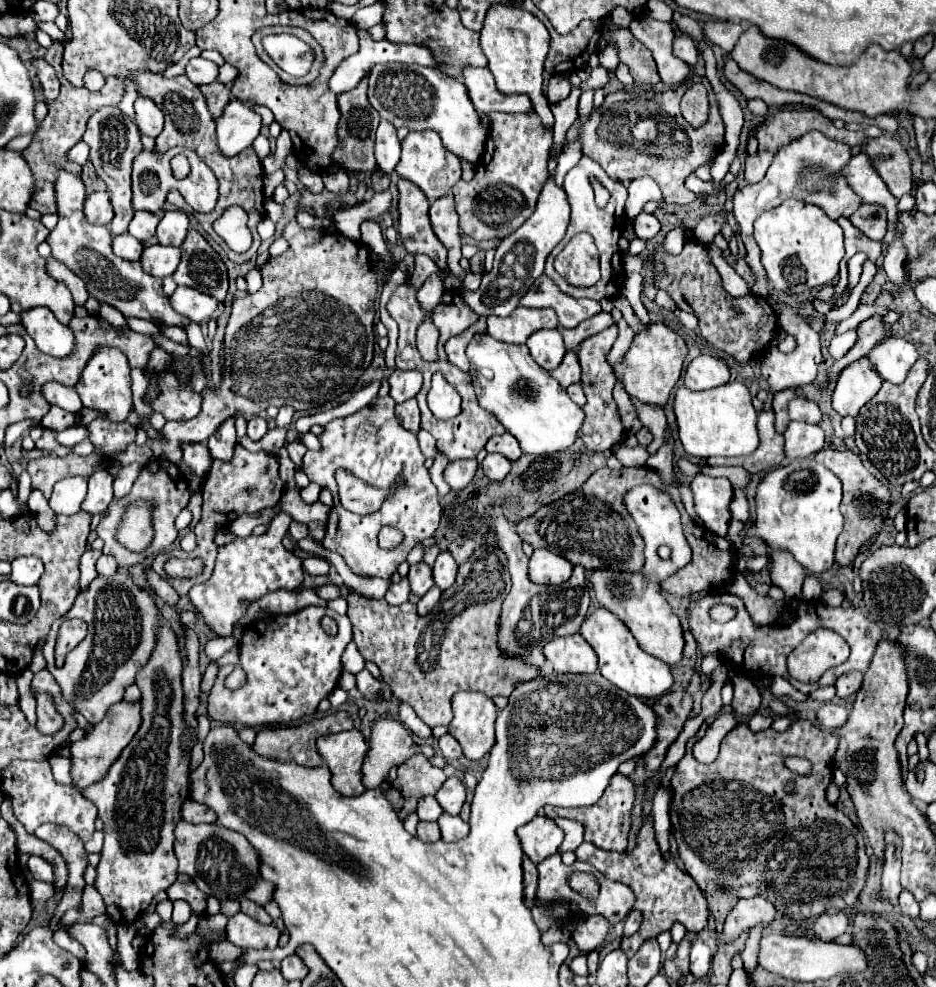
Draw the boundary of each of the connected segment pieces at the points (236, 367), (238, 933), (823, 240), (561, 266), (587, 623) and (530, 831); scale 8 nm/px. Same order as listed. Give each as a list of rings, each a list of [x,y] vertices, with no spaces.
[[[291,220],[285,224],[281,236],[289,242],[289,250],[277,258],[269,258],[263,266],[259,266],[261,278],[263,278],[263,286],[249,296],[243,296],[239,300],[233,300],[233,310],[225,328],[225,374],[223,374],[223,382],[219,384],[217,392],[215,390],[205,390],[203,394],[203,408],[199,412],[197,418],[187,420],[187,422],[165,422],[163,430],[159,432],[163,440],[147,440],[147,446],[153,450],[155,458],[165,458],[173,464],[177,464],[181,460],[181,444],[183,442],[207,442],[207,438],[219,428],[219,424],[227,418],[233,416],[237,410],[239,412],[247,412],[247,414],[259,414],[263,410],[267,410],[269,406],[283,406],[283,404],[291,404],[295,410],[303,412],[303,410],[311,410],[317,408],[321,404],[325,404],[327,400],[333,400],[335,396],[347,392],[353,388],[355,380],[363,374],[363,370],[371,364],[373,358],[373,346],[375,346],[375,332],[373,332],[373,320],[375,320],[375,298],[377,298],[377,274],[371,268],[371,260],[369,260],[369,248],[365,248],[361,242],[351,242],[349,238],[343,238],[343,234],[339,234],[337,230],[313,230],[313,228],[301,228],[297,224],[297,220]]]
[[[239,912],[235,916],[229,918],[227,922],[227,940],[231,940],[235,946],[247,950],[247,948],[277,948],[277,940],[281,936],[281,932],[269,924],[259,924],[257,920],[253,920],[251,916]]]
[[[785,200],[755,220],[755,240],[761,248],[761,264],[775,290],[803,292],[815,286],[831,284],[843,260],[843,230],[821,208],[801,200]]]
[[[575,234],[555,258],[555,270],[571,286],[593,286],[599,280],[599,254],[593,238],[589,234]]]
[[[597,608],[583,620],[581,636],[589,642],[589,646],[599,656],[599,672],[613,686],[619,686],[627,694],[645,698],[645,700],[659,698],[671,690],[671,686],[675,682],[671,668],[663,660],[643,652],[639,648],[639,644],[635,642],[631,630],[627,630],[627,626],[615,614],[611,614],[607,608]]]
[[[535,816],[531,822],[523,824],[517,830],[523,852],[535,862],[543,862],[551,854],[557,852],[563,842],[563,830],[555,826],[555,822],[547,816]]]

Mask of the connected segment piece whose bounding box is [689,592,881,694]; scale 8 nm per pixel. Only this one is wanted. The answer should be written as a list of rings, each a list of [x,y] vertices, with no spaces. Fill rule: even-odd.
[[[711,592],[707,594],[705,598],[701,600],[691,600],[691,614],[689,614],[689,624],[691,624],[691,630],[693,630],[693,636],[699,644],[699,648],[703,650],[703,654],[709,654],[709,652],[717,652],[721,656],[721,660],[733,664],[733,670],[745,670],[747,674],[751,672],[753,676],[781,676],[785,680],[789,680],[799,692],[803,694],[811,694],[815,692],[815,684],[799,684],[797,680],[791,680],[789,674],[785,672],[785,660],[787,660],[787,654],[797,648],[803,638],[807,638],[807,634],[811,634],[811,630],[815,628],[829,628],[829,630],[835,630],[839,636],[843,636],[851,648],[851,656],[847,658],[847,662],[830,668],[821,676],[821,680],[817,682],[817,688],[823,688],[823,686],[831,686],[835,684],[835,680],[843,674],[843,672],[849,672],[849,670],[861,670],[865,672],[867,666],[869,666],[869,660],[875,652],[875,646],[877,642],[881,640],[881,630],[875,622],[871,622],[859,608],[851,606],[847,610],[843,608],[829,608],[825,606],[823,602],[819,600],[811,600],[811,602],[803,602],[803,600],[793,600],[791,602],[791,620],[787,624],[775,624],[775,626],[757,626],[753,624],[753,620],[749,618],[745,606],[743,606],[743,600],[729,594],[729,592]],[[715,604],[727,604],[727,606],[733,606],[735,608],[735,618],[731,618],[729,622],[721,624],[721,622],[715,622],[711,616],[709,616],[709,610],[715,606]]]

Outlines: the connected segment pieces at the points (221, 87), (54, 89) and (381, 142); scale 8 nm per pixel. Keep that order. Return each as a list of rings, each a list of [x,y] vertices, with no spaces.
[[[215,80],[215,82],[207,84],[207,86],[201,86],[201,92],[203,92],[205,100],[207,100],[207,108],[211,110],[213,118],[219,118],[223,114],[225,106],[227,106],[227,102],[231,100],[229,86]]]
[[[35,60],[33,66],[37,70],[37,80],[41,84],[41,90],[45,92],[45,102],[49,104],[59,96],[59,80],[55,76],[55,70],[43,60]]]
[[[383,122],[377,128],[377,140],[375,140],[375,158],[377,166],[383,172],[393,172],[401,156],[401,142],[397,138],[397,128],[391,126],[391,122]]]

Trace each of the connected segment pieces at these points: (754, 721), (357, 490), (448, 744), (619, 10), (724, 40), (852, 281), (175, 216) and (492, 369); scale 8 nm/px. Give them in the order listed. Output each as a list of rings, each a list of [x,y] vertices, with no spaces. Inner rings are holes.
[[[753,714],[751,720],[749,720],[749,728],[755,730],[755,732],[767,730],[767,728],[771,728],[771,724],[773,724],[773,718],[771,716],[763,716],[763,714]]]
[[[335,470],[335,480],[339,486],[341,504],[355,514],[377,512],[383,500],[395,494],[395,490],[399,488],[399,482],[391,490],[379,490],[379,488],[367,486],[367,482],[363,482],[361,478],[355,478],[355,474],[347,474],[347,470]]]
[[[445,734],[445,736],[441,736],[441,738],[439,738],[439,748],[441,748],[441,752],[443,752],[443,756],[445,756],[447,760],[463,756],[459,742],[457,742],[451,734]]]
[[[616,7],[611,14],[612,22],[619,27],[629,27],[633,16],[623,7]]]
[[[707,22],[703,26],[705,38],[723,48],[725,52],[731,52],[735,48],[735,42],[739,40],[741,32],[743,26],[739,22]]]
[[[855,254],[851,260],[849,260],[849,290],[853,290],[855,286],[857,286],[857,282],[859,282],[859,276],[861,276],[861,266],[863,266],[863,262],[867,260],[867,256],[865,254]]]
[[[165,212],[159,226],[157,226],[157,238],[159,244],[165,246],[181,246],[189,230],[189,218],[185,212]]]
[[[477,332],[467,346],[467,358],[475,372],[473,380],[477,386],[479,406],[483,406],[487,412],[495,414],[495,418],[505,426],[505,430],[511,432],[519,440],[523,452],[535,454],[535,456],[551,454],[551,452],[561,452],[575,442],[577,432],[585,418],[583,410],[577,404],[573,404],[571,398],[567,396],[567,392],[559,386],[559,382],[531,358],[527,346],[505,344],[505,342],[491,338],[487,332]]]

